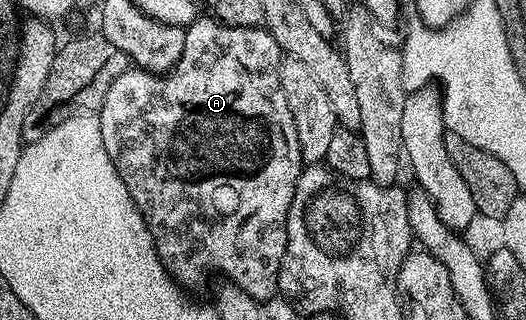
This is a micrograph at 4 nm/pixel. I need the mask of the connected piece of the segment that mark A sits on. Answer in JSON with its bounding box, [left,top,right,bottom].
[99,16,303,303]

